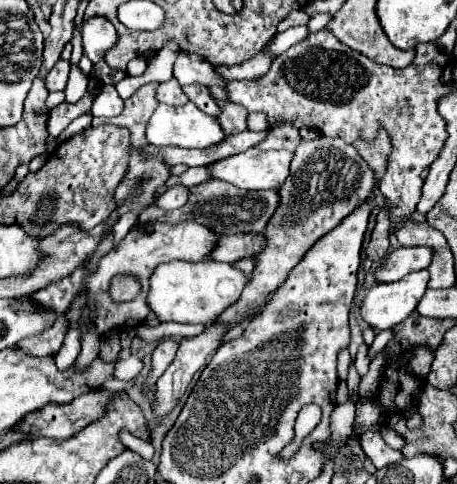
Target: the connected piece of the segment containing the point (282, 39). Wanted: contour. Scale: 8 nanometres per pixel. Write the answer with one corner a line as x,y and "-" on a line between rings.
296,26
296,28
290,28
290,30
282,32
282,34
276,34
276,38
270,42
268,48
270,48
272,56
278,56
284,50
288,50
290,46
294,46
296,42
304,40
306,36
308,36
308,28
306,26

